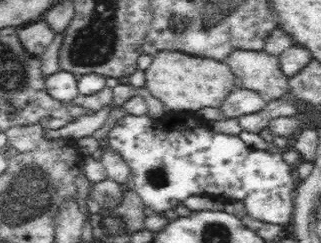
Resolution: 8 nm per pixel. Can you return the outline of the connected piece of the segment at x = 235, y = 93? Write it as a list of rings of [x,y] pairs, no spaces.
[[[234,88],[218,107],[220,115],[227,119],[241,117],[259,111],[267,103],[267,98],[255,90]]]

